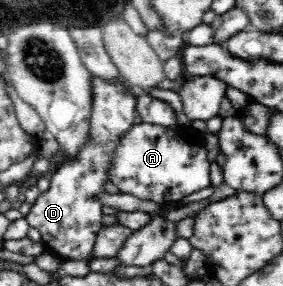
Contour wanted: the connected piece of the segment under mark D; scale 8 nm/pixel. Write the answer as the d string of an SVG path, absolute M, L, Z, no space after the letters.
M90 75L92 85L91 138L90 144L79 152L79 160L69 159L55 171L50 179L50 188L41 193L32 204L29 213L24 216L30 226L37 228L41 234L42 243L58 258L73 260L88 260L96 232L102 227L102 203L94 197L105 192L108 177L104 176L112 157L112 142L120 138L134 125L136 112L136 95L125 79L102 78Z

